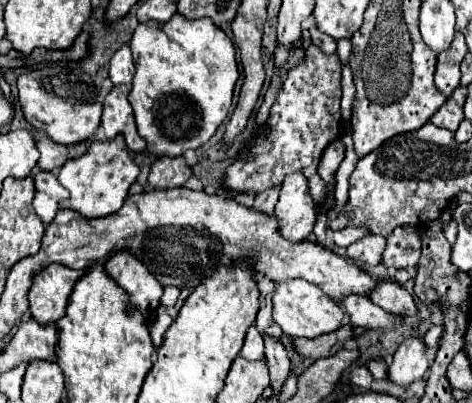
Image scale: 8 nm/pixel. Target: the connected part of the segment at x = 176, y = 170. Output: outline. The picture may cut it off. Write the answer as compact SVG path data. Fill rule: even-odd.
M159 157L151 165L149 185L155 189L173 189L173 187L181 187L191 175L193 173L185 165L183 157Z

